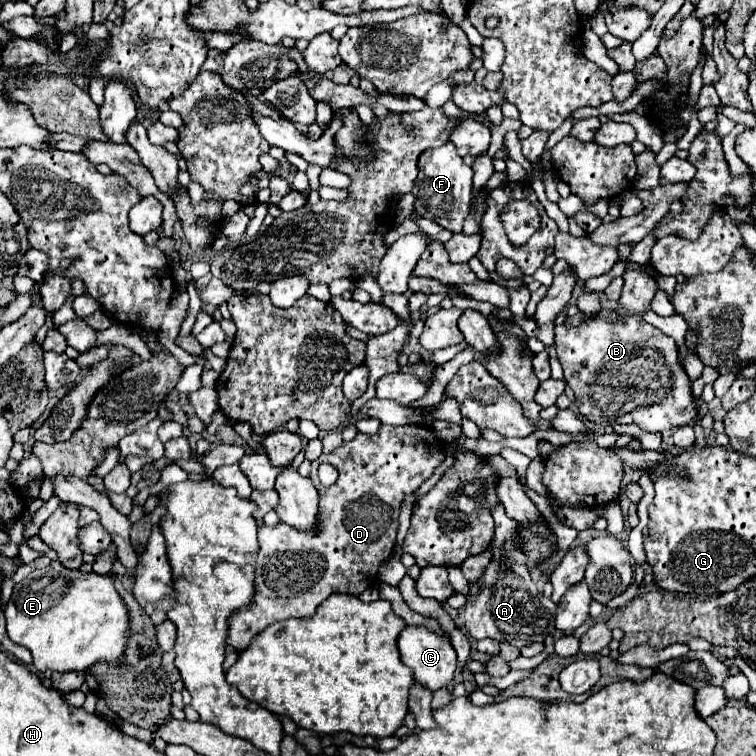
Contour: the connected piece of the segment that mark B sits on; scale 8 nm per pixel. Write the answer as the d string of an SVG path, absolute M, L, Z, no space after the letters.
M621 312L625 322L609 324L601 318L587 320L575 328L555 326L555 348L559 362L565 372L565 380L569 388L577 396L579 412L591 422L621 422L621 424L637 424L647 432L663 432L677 426L693 426L695 424L695 402L691 396L691 382L683 368L677 368L677 344L671 336L663 334L659 328L647 324L641 316L629 316Z

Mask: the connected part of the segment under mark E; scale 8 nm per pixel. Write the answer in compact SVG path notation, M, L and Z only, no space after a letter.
M51 562L47 568L39 572L31 572L21 584L13 588L13 596L5 608L7 634L15 644L21 644L31 650L33 664L39 672L85 672L99 660L105 660L109 666L121 666L121 658L125 656L125 648L131 636L131 616L129 608L115 590L115 580L111 574L95 574L65 568L59 562Z

